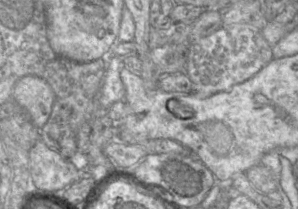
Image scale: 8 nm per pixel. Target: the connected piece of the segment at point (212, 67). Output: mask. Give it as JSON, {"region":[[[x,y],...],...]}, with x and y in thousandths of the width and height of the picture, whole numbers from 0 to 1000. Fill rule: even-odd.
{"region":[[[836,115],[745,124],[705,167],[638,215],[621,349],[644,392],[644,445],[664,464],[698,464],[732,440],[762,435],[785,407],[839,378],[909,297],[916,278],[916,220],[896,201],[876,144]]]}

